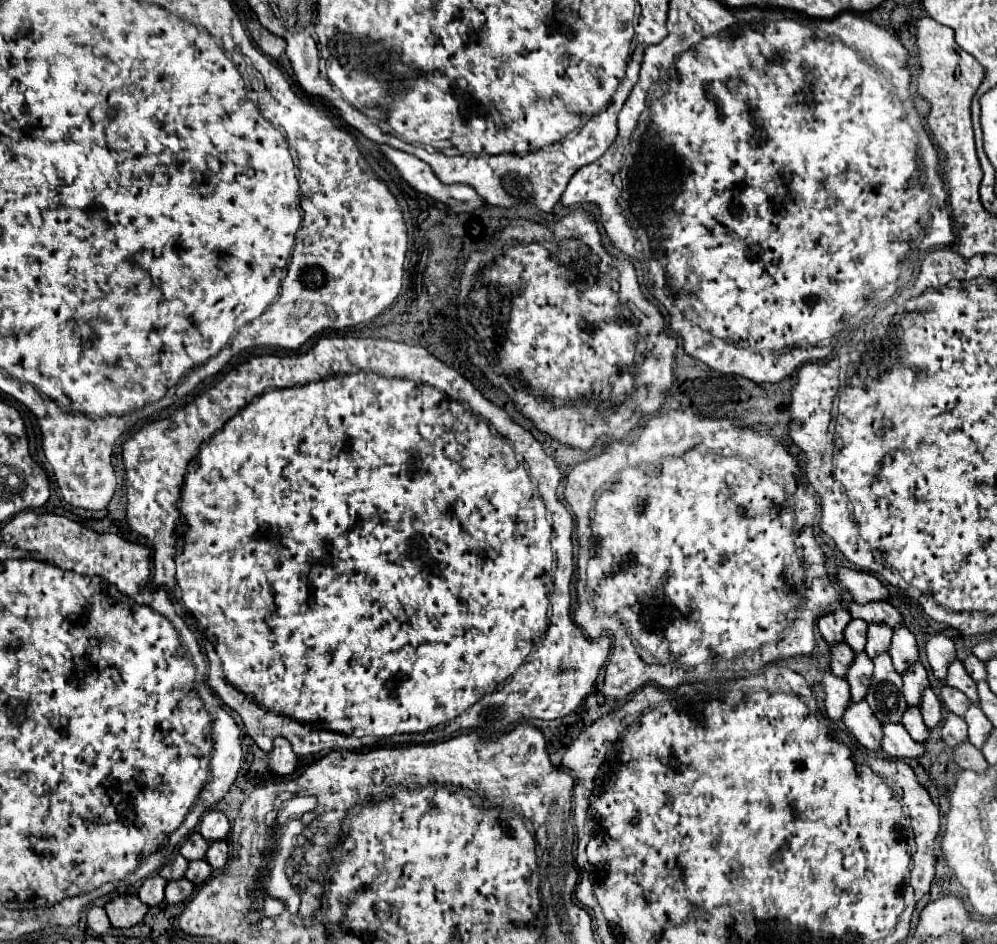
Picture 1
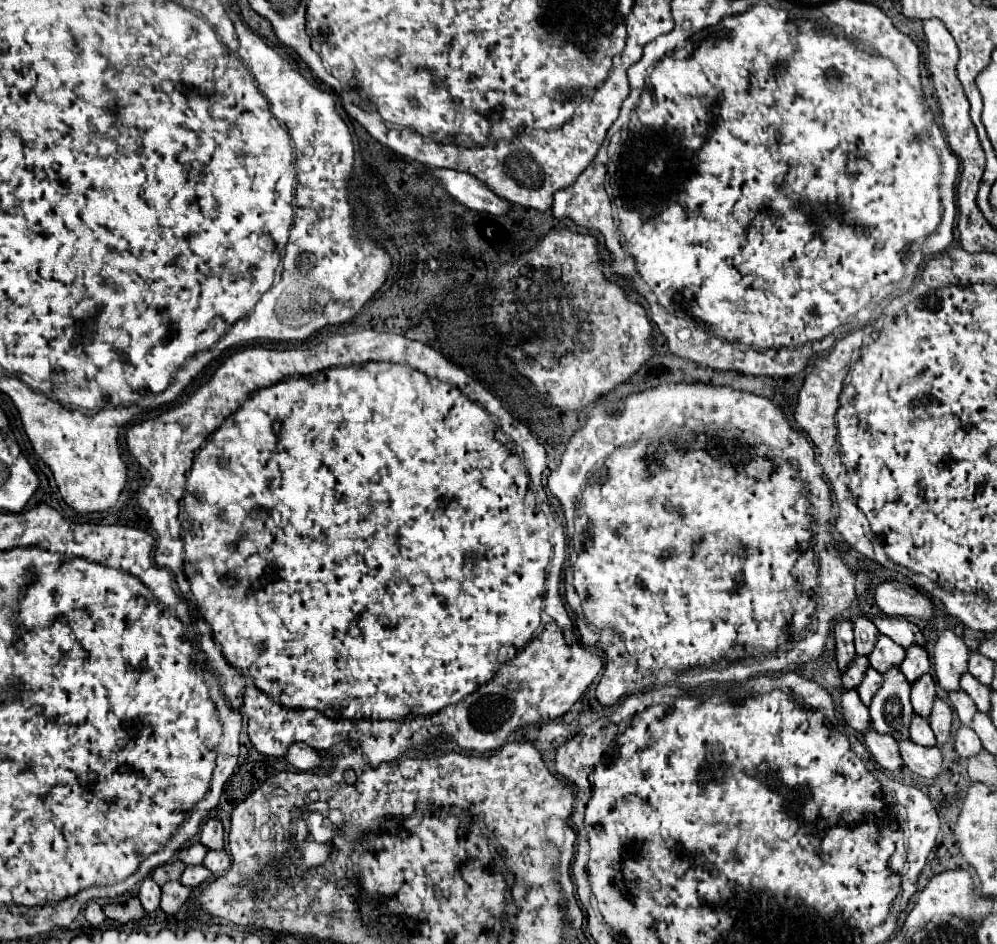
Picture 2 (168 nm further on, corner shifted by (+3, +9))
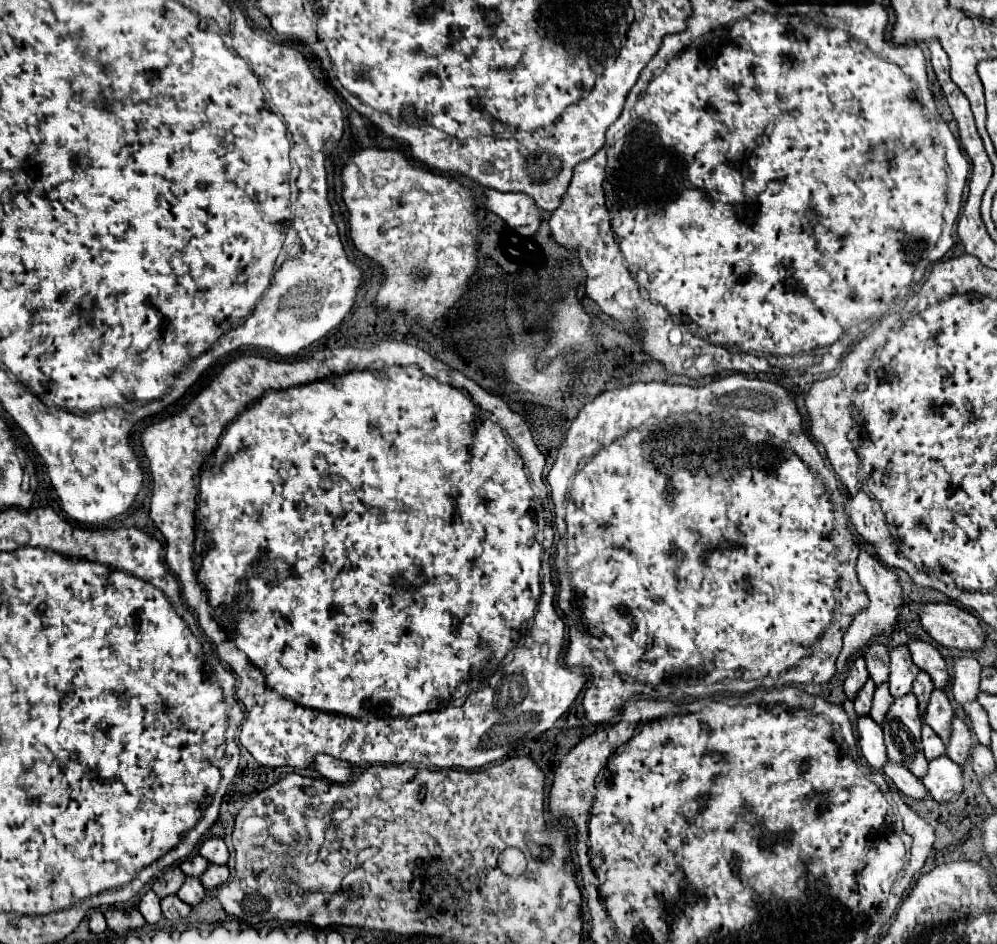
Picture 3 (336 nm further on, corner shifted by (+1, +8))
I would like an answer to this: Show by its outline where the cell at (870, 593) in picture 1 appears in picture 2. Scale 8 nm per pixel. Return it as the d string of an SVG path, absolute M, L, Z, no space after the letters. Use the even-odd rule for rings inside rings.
M883 581L875 587L873 599L877 607L887 615L931 619L933 605L931 601L915 587L897 581Z

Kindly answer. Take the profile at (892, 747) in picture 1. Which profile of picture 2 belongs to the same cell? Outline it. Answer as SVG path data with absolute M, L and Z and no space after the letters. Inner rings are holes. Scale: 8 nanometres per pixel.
M899 739L899 753L903 763L917 775L935 777L941 771L941 751L937 747L921 747L911 739Z

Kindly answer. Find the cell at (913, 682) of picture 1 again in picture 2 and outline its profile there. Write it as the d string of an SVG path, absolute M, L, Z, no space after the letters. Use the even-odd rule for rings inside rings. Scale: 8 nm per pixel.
M921 675L913 685L911 685L911 703L917 715L929 715L929 707L933 705L935 699L935 683L931 675Z

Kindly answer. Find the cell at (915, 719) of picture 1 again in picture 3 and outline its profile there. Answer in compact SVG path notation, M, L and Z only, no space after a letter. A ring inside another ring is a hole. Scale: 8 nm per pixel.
M923 726L923 748L925 748L925 758L927 760L935 760L939 756L945 754L945 746L939 740L939 736L935 736L935 732L931 730L931 726Z

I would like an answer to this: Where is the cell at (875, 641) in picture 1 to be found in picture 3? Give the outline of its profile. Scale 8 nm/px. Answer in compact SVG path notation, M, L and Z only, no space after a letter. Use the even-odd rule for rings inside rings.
M897 646L891 650L891 666L889 666L889 690L893 698L905 696L913 688L913 680L919 674L919 668L911 660L911 652L907 646Z

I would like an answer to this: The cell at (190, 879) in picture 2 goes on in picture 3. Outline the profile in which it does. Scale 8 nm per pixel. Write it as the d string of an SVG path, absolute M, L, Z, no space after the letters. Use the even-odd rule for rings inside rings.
M187 878L185 884L181 886L181 890L177 892L177 896L189 906L197 906L203 900L205 890L203 890L203 884L199 882L199 878Z

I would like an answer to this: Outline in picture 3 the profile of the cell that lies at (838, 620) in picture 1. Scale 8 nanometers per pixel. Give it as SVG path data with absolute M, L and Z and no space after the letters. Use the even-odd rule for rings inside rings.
M859 656L859 658L855 658L851 662L847 678L845 678L845 684L843 684L845 686L845 694L847 694L849 700L855 700L857 692L863 688L863 684L867 682L867 678L869 678L869 672L865 668L865 660Z

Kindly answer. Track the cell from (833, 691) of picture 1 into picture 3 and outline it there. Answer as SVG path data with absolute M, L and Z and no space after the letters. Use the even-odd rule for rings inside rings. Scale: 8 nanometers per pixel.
M869 716L859 718L859 748L871 768L881 772L887 764L887 752L885 752L885 742L883 742L883 730L879 724L875 724Z

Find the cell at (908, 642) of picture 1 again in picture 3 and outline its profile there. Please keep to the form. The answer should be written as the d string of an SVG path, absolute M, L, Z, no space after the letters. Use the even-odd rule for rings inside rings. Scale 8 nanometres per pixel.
M919 672L917 678L915 678L915 684L913 684L913 694L915 694L917 700L919 700L919 712L921 712L921 714L925 714L925 710L927 710L931 692L933 692L931 678L927 676L927 672Z

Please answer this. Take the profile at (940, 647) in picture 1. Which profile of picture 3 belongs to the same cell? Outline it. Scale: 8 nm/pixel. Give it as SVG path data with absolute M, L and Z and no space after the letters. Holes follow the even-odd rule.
M959 658L955 660L955 678L953 678L953 696L959 704L975 702L979 694L981 680L981 664L975 658Z

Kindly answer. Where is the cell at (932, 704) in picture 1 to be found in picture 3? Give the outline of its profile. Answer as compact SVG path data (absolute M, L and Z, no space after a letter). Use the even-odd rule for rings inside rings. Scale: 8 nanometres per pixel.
M955 716L953 720L953 734L951 734L951 740L949 740L949 746L947 746L947 756L959 764L959 766L965 766L969 756L971 756L971 748L973 748L973 738L971 738L971 730Z

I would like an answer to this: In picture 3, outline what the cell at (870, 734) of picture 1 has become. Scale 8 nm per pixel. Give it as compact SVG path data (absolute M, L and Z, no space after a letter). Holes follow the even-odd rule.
M887 762L887 768L883 768L883 774L893 782L893 786L901 794L905 794L905 796L909 796L913 800L925 800L927 798L927 790L923 788L921 780L911 776L911 772L907 772L907 768L903 768L901 764Z

